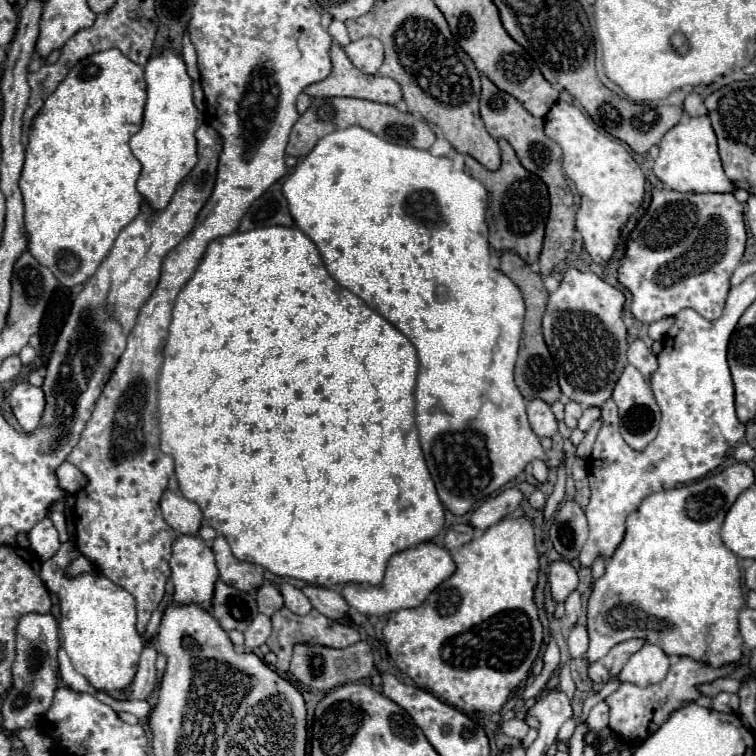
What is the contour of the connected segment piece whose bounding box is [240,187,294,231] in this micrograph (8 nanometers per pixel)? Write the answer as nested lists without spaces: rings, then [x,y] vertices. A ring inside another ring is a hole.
[[[270,187],[260,199],[254,201],[254,205],[248,209],[248,213],[240,223],[240,231],[250,231],[266,225],[284,225],[284,227],[294,225],[288,211],[288,203],[278,187]]]

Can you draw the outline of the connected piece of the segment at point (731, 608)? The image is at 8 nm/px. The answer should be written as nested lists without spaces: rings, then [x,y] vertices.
[[[736,463],[736,465],[726,467],[718,475],[712,475],[712,477],[706,477],[706,479],[700,479],[700,481],[670,489],[670,491],[652,493],[652,495],[648,495],[642,501],[642,505],[636,511],[632,511],[628,515],[626,533],[624,533],[622,543],[618,545],[614,555],[608,559],[604,575],[592,583],[592,593],[590,593],[588,609],[586,609],[586,617],[588,617],[588,625],[586,627],[588,627],[588,637],[590,637],[590,645],[588,645],[588,651],[586,651],[588,663],[594,663],[594,661],[602,659],[614,645],[618,645],[622,641],[628,641],[632,637],[638,637],[638,639],[644,639],[648,643],[654,643],[654,645],[662,647],[662,651],[666,655],[676,655],[676,657],[684,657],[686,655],[686,657],[692,657],[692,659],[698,659],[698,661],[706,661],[710,665],[714,665],[714,667],[720,667],[724,663],[740,663],[740,659],[742,659],[742,635],[740,635],[740,631],[736,635],[736,611],[740,613],[740,609],[744,605],[744,597],[742,597],[742,591],[740,591],[742,589],[740,587],[740,569],[738,569],[736,555],[732,551],[728,551],[724,547],[722,539],[720,539],[720,527],[724,523],[724,517],[726,517],[728,509],[736,501],[736,497],[742,491],[746,491],[748,487],[752,487],[752,483],[754,483],[752,469],[746,463]]]

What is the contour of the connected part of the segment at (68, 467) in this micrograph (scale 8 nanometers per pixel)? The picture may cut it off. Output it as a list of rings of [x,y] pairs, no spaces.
[[[62,463],[56,469],[56,477],[58,477],[60,489],[64,489],[66,493],[72,493],[72,495],[78,493],[86,485],[86,477],[72,463]]]

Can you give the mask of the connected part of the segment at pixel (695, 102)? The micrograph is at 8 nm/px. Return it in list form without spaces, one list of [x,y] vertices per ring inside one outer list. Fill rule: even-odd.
[[[690,93],[686,99],[684,99],[684,109],[690,117],[698,117],[698,115],[706,115],[706,107],[702,103],[702,97],[696,95],[696,93]]]

